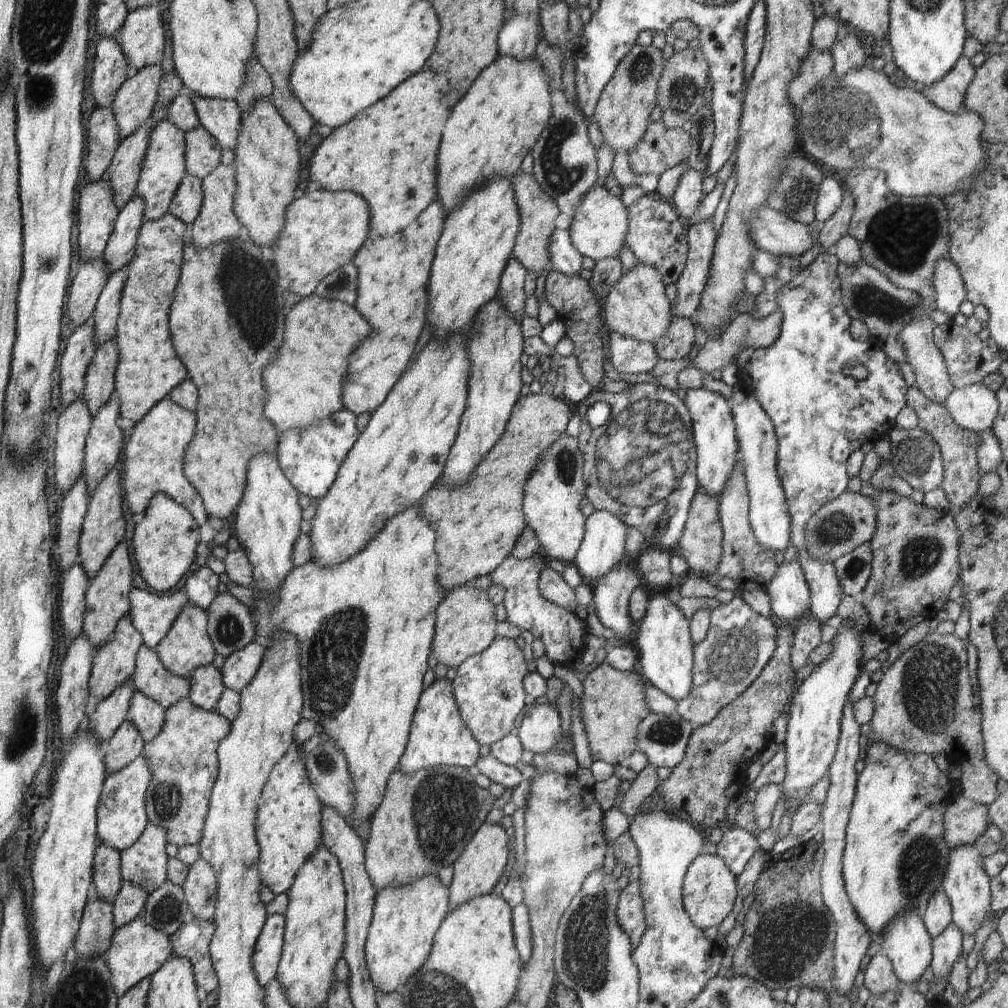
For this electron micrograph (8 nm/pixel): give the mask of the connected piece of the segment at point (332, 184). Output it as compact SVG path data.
M422 70L414 74L414 78L402 82L396 90L391 90L386 98L382 98L374 106L358 112L350 122L335 128L328 137L323 138L310 158L308 176L310 180L318 182L323 191L332 193L338 190L352 190L366 198L370 206L368 239L376 240L402 232L434 200L436 196L434 170L436 170L438 142L440 142L440 132L450 114L450 110L440 104L446 92L448 92L448 80L442 78L442 74L436 74L432 70Z

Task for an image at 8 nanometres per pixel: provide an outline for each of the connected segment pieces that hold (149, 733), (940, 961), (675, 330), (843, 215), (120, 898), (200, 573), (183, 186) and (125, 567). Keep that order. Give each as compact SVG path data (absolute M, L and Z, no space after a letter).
M134 692L128 714L126 714L126 721L134 724L134 728L140 732L144 743L152 742L160 734L165 720L165 708L142 692Z
M953 923L936 936L932 941L933 958L931 962L935 978L947 978L949 984L950 972L960 960L963 952L963 934Z
M674 316L666 330L666 338L660 338L654 349L658 359L680 360L692 352L695 346L695 323L692 318Z
M842 186L842 196L840 208L824 224L824 228L820 230L820 236L818 236L818 242L825 252L832 251L834 244L847 235L847 229L855 210L854 198L846 190L846 186Z
M123 881L120 892L111 904L116 929L121 929L140 916L148 895L147 890L141 886Z
M209 567L196 570L184 584L189 602L207 611L214 598L219 595L218 583L218 575Z
M186 173L175 190L168 213L190 226L197 219L202 206L202 195L202 181L197 176Z
M122 540L104 562L104 566L98 570L98 574L91 579L89 587L86 591L86 611L83 618L82 630L88 638L88 642L92 642L92 646L98 649L102 644L106 644L116 626L122 617L127 616L130 610L130 591L133 587L133 568L128 554L128 546L126 540Z

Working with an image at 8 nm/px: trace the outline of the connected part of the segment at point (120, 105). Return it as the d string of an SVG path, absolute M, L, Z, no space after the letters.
M160 62L156 66L131 72L130 77L117 90L110 108L114 113L121 142L151 118L161 76Z

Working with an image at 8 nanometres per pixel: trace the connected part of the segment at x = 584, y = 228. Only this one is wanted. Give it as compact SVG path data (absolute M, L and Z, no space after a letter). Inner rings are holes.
M596 185L590 188L588 196L582 198L578 204L578 210L574 214L574 220L570 222L570 238L574 242L574 248L595 262L605 258L618 258L620 260L621 249L626 245L626 232L628 232L627 208L618 197L612 196L603 186Z

